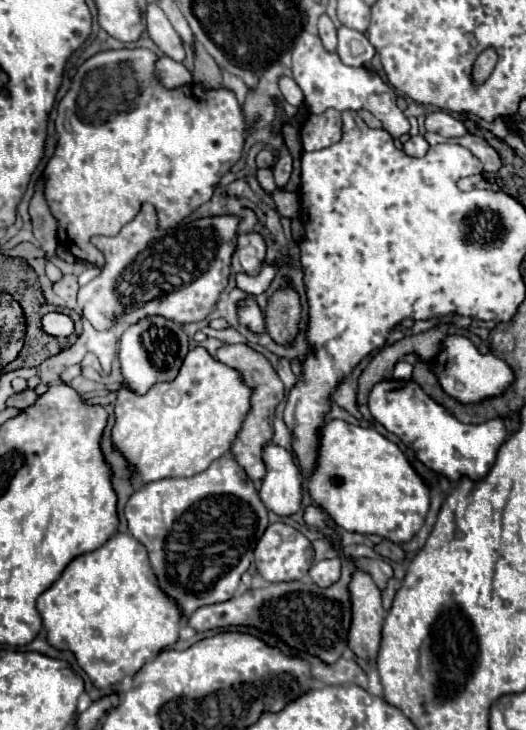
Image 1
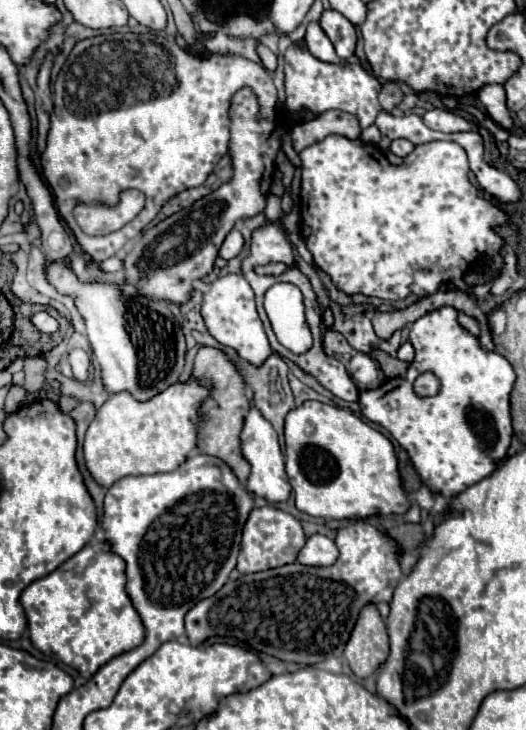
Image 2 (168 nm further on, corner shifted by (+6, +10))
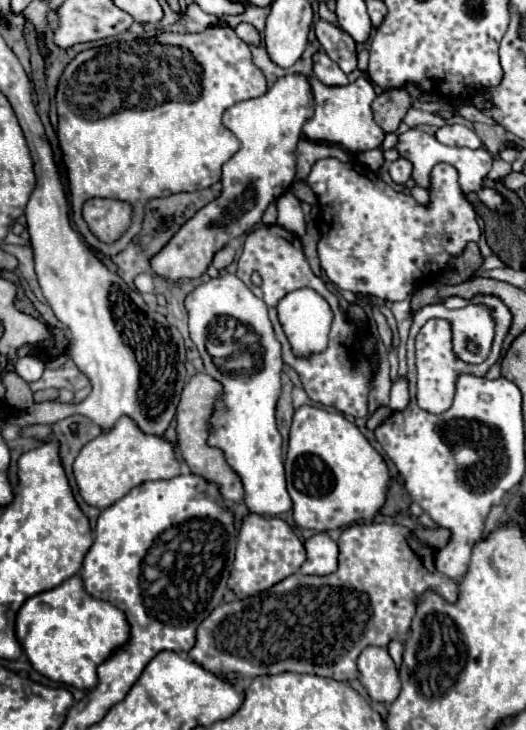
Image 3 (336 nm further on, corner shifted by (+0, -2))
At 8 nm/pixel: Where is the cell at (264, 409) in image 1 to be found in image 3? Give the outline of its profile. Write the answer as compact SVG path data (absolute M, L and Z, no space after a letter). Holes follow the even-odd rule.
M198 372L190 378L190 382L184 386L180 404L178 404L178 448L182 452L184 462L190 466L192 474L204 476L206 480L212 480L214 484L220 486L220 492L224 500L238 502L244 498L244 486L240 476L230 468L226 462L226 456L220 448L208 444L208 434L210 434L210 416L216 410L216 402L222 396L222 384L214 380L206 372Z

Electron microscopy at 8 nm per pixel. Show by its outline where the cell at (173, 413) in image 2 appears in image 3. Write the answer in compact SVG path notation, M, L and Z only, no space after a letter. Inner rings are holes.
M122 416L110 430L104 430L98 438L90 440L74 462L74 476L82 498L100 510L108 508L136 484L148 480L176 478L182 470L178 446L164 436L144 434L130 416Z

